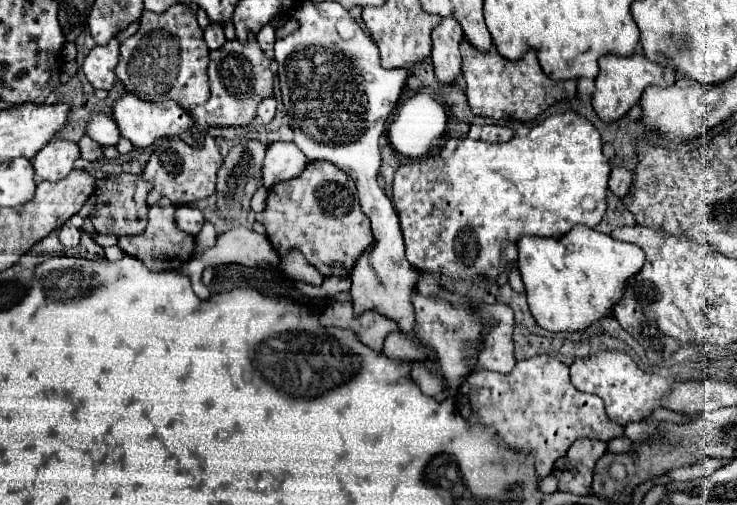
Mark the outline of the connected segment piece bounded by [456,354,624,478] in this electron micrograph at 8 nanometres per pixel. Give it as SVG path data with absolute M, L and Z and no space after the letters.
M532 356L516 364L512 376L498 372L470 372L468 392L458 394L456 408L470 424L490 428L498 440L518 452L534 456L538 476L548 476L558 458L566 456L570 444L578 438L596 438L608 442L622 436L622 426L606 416L604 402L574 388L568 366L554 356Z

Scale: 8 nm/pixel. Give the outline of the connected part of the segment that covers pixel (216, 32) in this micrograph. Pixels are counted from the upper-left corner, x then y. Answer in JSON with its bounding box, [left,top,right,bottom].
[204,24,226,50]

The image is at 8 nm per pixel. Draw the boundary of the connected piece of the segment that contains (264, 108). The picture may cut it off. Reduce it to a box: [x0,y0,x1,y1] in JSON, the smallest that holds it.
[258,98,276,124]

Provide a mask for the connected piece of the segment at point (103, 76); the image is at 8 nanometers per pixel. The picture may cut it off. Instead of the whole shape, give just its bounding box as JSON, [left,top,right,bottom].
[84,38,120,90]

